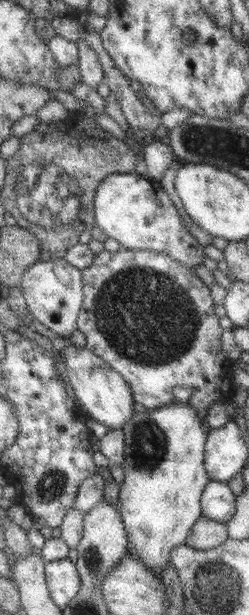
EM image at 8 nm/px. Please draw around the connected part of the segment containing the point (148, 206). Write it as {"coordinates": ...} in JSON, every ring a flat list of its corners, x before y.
{"coordinates":[[134,172,109,174,98,186,95,199,96,224,108,238,116,240,120,248,164,253,194,270,205,258,204,248,188,232,170,198,163,191,158,182,142,178]]}

